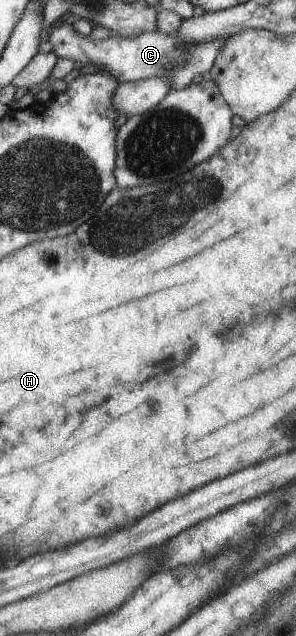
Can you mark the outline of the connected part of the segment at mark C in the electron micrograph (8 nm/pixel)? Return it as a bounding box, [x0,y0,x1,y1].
[45,22,226,90]

